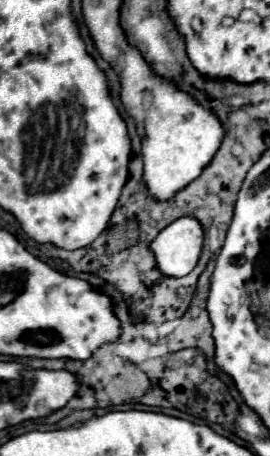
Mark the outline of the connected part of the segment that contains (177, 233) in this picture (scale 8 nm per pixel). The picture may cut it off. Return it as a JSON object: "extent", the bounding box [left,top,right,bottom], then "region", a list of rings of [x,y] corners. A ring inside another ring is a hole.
{"extent":[150,217,204,277],"region":[[[180,217],[164,227],[150,245],[158,271],[166,277],[188,275],[200,259],[202,241],[204,231],[194,217]]]}

